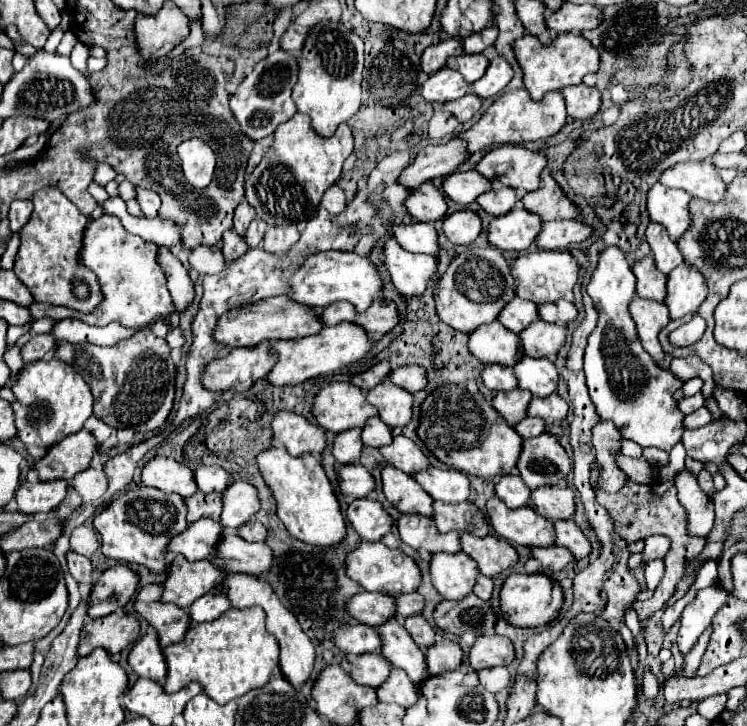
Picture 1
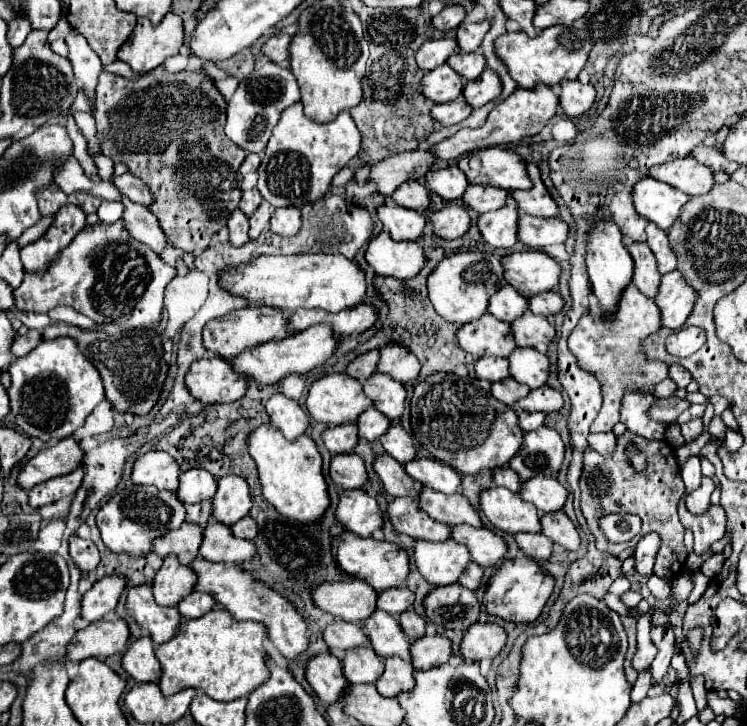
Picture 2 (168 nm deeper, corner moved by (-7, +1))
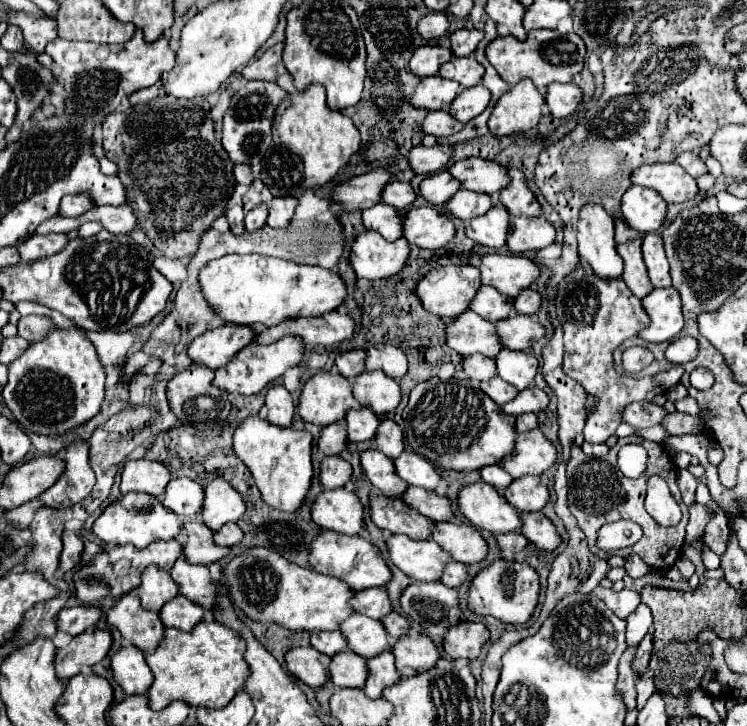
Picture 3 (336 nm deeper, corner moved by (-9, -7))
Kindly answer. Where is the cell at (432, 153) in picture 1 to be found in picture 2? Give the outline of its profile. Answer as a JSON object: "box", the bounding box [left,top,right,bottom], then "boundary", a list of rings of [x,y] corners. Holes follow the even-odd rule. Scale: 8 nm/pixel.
{"box":[370,148,438,196],"boundary":[[[418,148],[412,152],[390,156],[378,164],[372,166],[370,180],[378,184],[378,192],[382,196],[392,196],[400,184],[406,180],[420,180],[426,176],[426,172],[432,170],[432,166],[438,162],[432,150]]]}

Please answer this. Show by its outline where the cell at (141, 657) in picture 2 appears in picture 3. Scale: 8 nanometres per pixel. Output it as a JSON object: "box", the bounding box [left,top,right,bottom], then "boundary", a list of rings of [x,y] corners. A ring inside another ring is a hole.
{"box":[110,644,154,694],"boundary":[[[124,644],[110,662],[114,680],[122,686],[126,694],[146,694],[154,676],[144,660],[144,652],[140,652],[132,644]]]}

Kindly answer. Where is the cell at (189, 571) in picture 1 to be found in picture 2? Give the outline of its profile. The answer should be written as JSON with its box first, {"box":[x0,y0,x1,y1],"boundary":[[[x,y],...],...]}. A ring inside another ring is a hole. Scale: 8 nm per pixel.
{"box":[152,556,198,606],"boundary":[[[166,556],[152,584],[158,606],[178,606],[178,602],[194,590],[196,580],[198,576],[194,576],[190,566],[180,564],[176,556]]]}

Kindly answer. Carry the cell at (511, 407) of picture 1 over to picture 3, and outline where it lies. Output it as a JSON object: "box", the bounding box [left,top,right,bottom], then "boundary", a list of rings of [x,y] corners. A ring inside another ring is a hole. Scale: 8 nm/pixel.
{"box":[480,376,518,406],"boundary":[[[494,376],[492,380],[482,382],[480,388],[484,388],[484,392],[488,392],[488,396],[490,396],[492,400],[496,400],[496,404],[500,404],[500,406],[506,404],[506,402],[510,402],[510,400],[518,394],[518,390],[512,388],[512,384],[500,380],[498,376]]]}

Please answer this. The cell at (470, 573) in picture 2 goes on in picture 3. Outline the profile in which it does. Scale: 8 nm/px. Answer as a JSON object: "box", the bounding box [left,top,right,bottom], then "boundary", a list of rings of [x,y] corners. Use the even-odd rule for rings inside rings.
{"box":[440,560,468,588],"boundary":[[[450,560],[446,566],[444,566],[444,576],[440,578],[448,588],[458,588],[460,584],[468,582],[468,572],[466,572],[466,566],[456,562],[456,560]]]}

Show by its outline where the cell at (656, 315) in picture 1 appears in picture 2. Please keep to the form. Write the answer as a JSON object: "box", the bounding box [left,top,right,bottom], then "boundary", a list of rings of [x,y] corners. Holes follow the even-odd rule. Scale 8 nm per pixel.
{"box":[568,284,668,432],"boundary":[[[630,284],[622,292],[618,312],[614,318],[606,320],[606,318],[598,316],[598,322],[596,322],[596,318],[588,312],[586,316],[582,316],[582,320],[570,334],[568,348],[578,358],[580,366],[594,372],[596,378],[602,382],[604,404],[590,428],[592,432],[612,432],[614,424],[620,420],[618,408],[620,408],[620,400],[626,392],[644,390],[646,386],[656,386],[658,382],[662,382],[668,376],[666,362],[646,360],[646,354],[642,352],[642,340],[646,336],[658,332],[660,328],[662,328],[660,312],[658,312],[658,306],[654,304],[654,300],[646,298],[642,292],[638,292],[638,288],[634,288],[634,284]]]}

